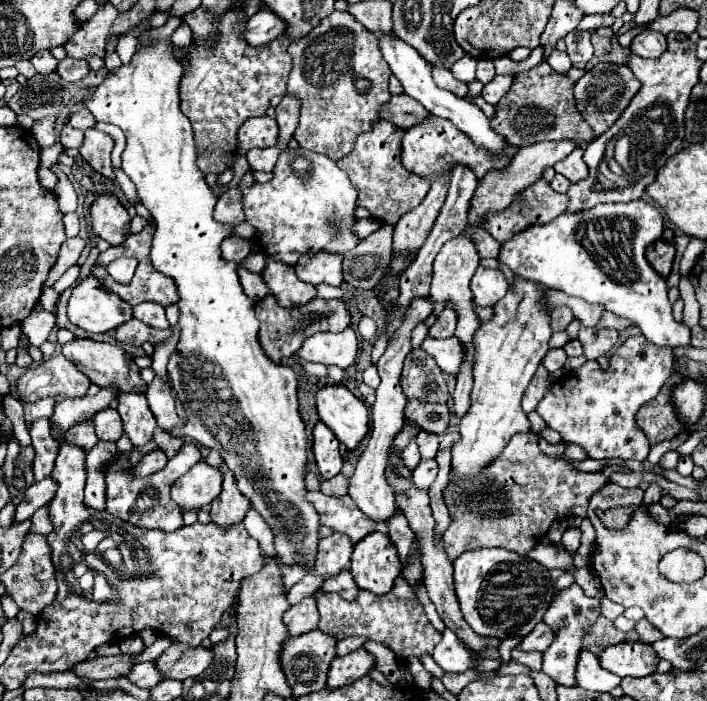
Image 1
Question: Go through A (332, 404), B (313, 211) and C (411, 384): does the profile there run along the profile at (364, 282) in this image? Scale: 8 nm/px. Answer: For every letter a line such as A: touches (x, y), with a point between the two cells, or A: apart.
A: apart
B: touches (353, 248)
C: apart

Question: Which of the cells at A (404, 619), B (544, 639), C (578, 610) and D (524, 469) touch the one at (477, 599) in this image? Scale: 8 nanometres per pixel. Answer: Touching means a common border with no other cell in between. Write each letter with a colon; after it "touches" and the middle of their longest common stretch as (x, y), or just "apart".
A: apart
B: touches (532, 629)
C: touches (548, 605)
D: touches (491, 547)

